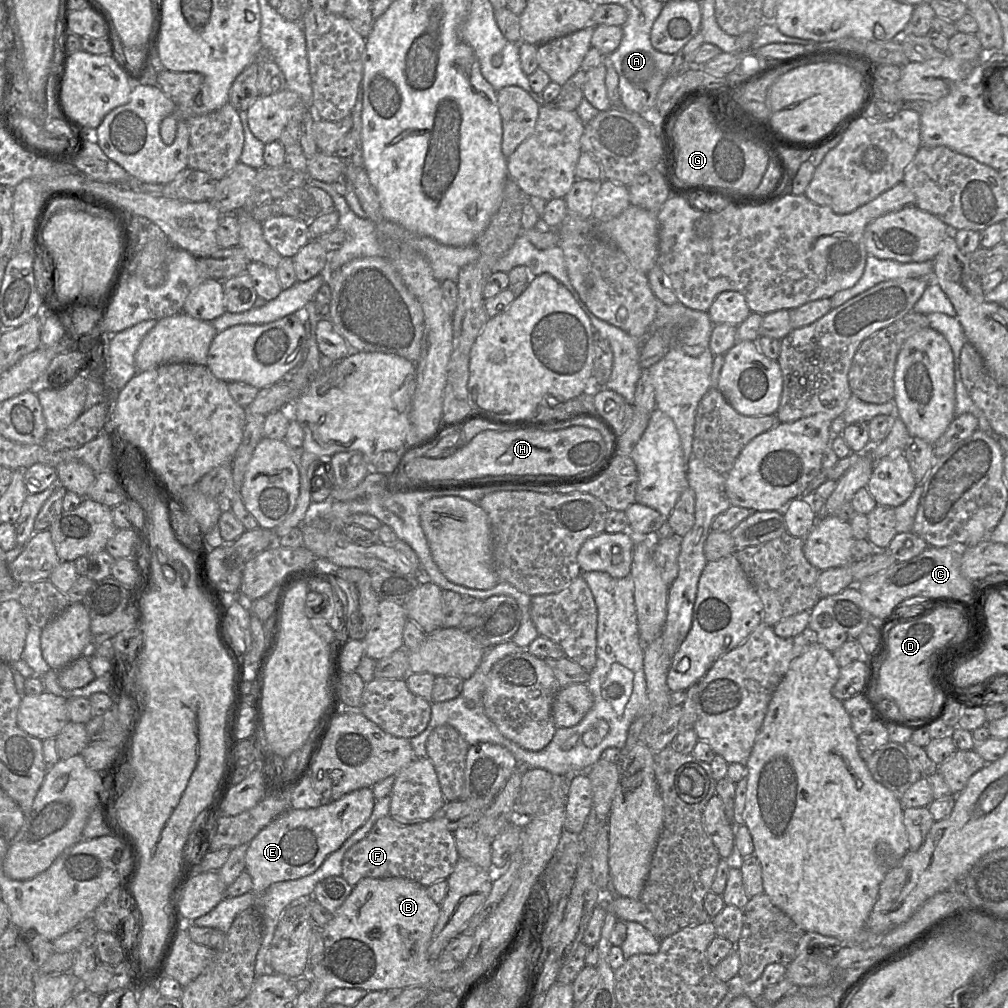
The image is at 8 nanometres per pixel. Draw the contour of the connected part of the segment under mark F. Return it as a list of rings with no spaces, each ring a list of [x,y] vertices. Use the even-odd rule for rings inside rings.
[[[388,815],[344,854],[342,877],[353,887],[364,878],[404,878],[428,887],[447,879],[458,859],[455,836],[443,823],[429,819],[404,825]]]

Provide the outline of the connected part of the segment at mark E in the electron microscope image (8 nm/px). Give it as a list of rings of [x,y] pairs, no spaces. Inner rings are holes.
[[[367,787],[317,808],[292,808],[280,815],[248,844],[245,870],[252,878],[252,891],[262,892],[273,883],[314,873],[331,853],[367,822],[375,803],[372,787]]]

